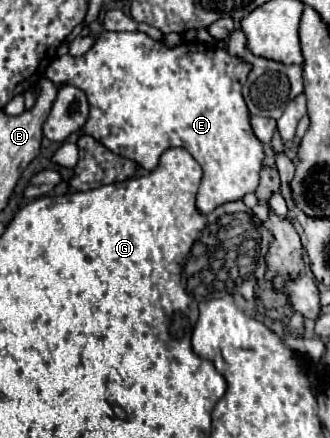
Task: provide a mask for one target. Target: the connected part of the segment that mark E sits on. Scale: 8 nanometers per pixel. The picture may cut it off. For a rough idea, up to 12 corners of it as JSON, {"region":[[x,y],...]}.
{"region":[[102,32],[46,78],[82,132],[154,170],[204,170],[196,208],[242,200],[264,150],[250,64],[194,40]]}

